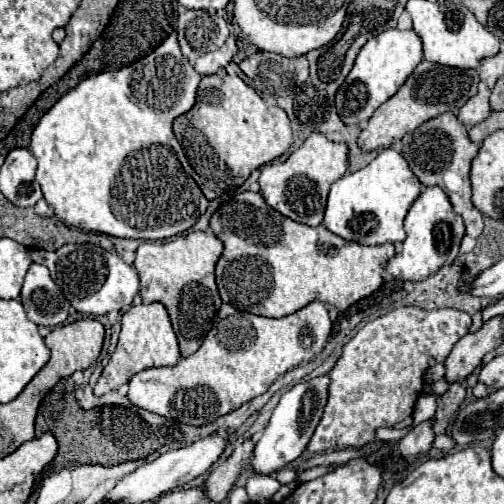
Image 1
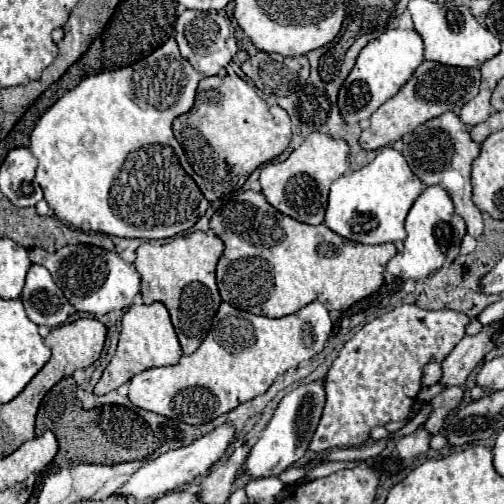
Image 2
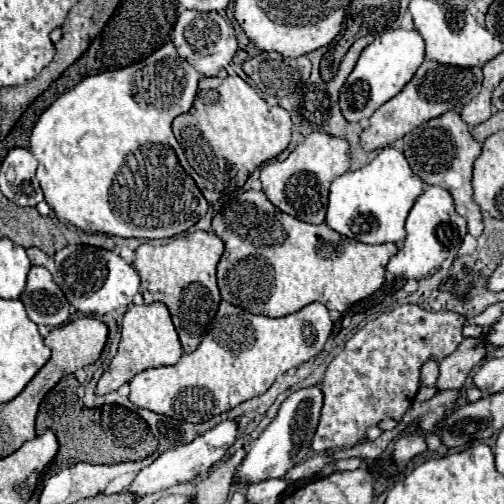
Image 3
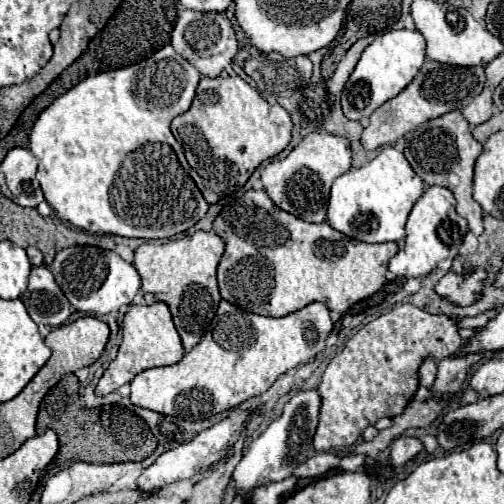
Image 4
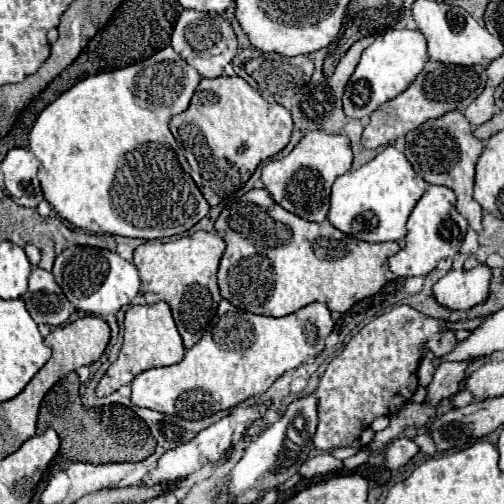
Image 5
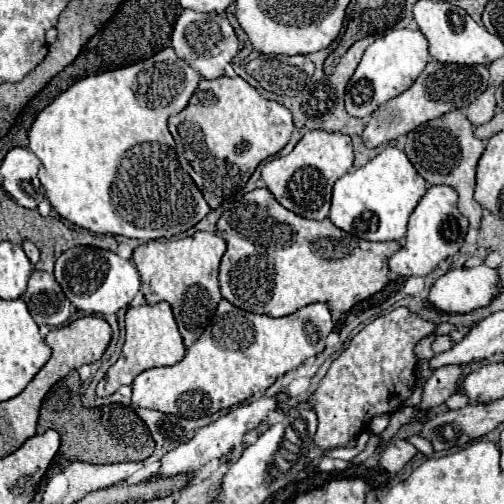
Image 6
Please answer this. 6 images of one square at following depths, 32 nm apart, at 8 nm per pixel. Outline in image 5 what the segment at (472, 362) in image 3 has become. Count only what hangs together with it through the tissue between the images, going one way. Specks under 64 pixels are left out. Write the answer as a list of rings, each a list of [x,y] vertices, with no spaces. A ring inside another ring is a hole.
[[[472,358],[464,360],[464,362],[440,362],[436,368],[436,374],[434,374],[434,380],[428,386],[426,402],[440,404],[444,398],[454,396],[460,390],[460,384],[464,382],[466,368],[470,362],[472,362]]]

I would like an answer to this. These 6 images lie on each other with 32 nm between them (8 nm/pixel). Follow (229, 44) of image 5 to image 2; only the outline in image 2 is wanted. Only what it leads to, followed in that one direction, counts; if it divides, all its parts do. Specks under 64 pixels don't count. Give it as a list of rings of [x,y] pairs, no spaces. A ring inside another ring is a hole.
[[[184,10],[174,26],[174,36],[180,48],[180,54],[202,74],[214,76],[218,70],[226,68],[234,54],[238,52],[236,38],[232,34],[230,20],[220,16],[218,12],[200,12],[200,10]]]

